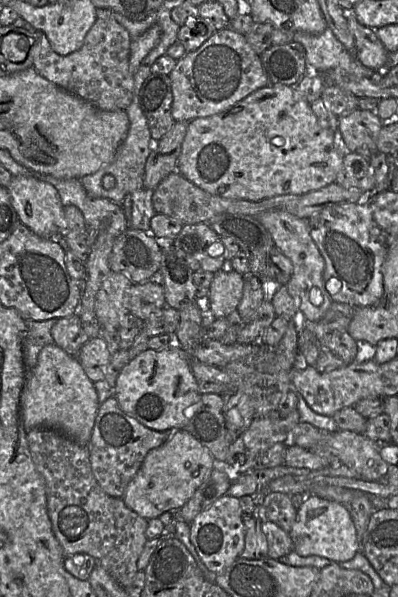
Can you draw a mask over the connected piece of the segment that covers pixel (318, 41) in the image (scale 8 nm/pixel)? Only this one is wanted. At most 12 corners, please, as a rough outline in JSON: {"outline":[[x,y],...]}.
{"outline":[[329,27],[294,33],[306,72],[341,69],[356,77],[375,70],[352,56]]}

